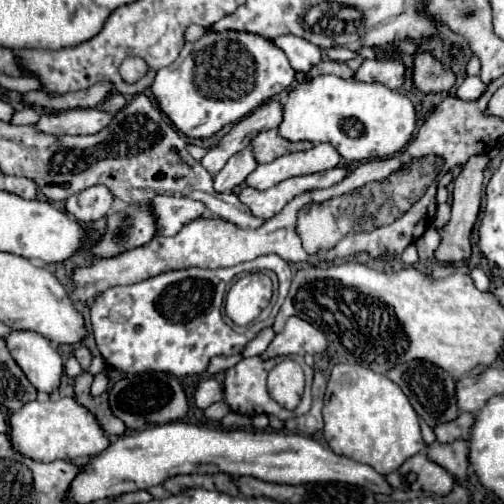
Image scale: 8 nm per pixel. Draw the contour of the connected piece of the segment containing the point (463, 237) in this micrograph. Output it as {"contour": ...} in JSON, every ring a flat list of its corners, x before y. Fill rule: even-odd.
{"contour":[[481,153,481,155,473,155,467,159,467,163,461,167,459,177,455,179,455,187,453,187,453,203,451,203,451,219,449,223,439,231,441,235,441,245,435,251,437,261,441,263,467,263,469,255,471,255,471,231,473,225,477,221,479,215,479,207,481,207,481,197,483,197,483,171,489,163,489,153]]}

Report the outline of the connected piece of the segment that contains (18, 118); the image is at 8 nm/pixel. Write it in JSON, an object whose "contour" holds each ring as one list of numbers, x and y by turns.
{"contour":[[23,109,23,111,17,111,13,117,11,117,11,123,13,125,35,125,39,119,41,119,43,113,35,111,35,109]]}

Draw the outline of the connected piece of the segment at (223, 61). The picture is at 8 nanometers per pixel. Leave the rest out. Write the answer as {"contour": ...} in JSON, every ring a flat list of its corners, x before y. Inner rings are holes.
{"contour":[[207,31,195,43,185,43,179,57,171,65,157,71,151,91,161,111,167,113,167,117,175,123,175,127,181,133,185,133,191,139,209,139,215,133,219,133,225,125,241,121,245,115,255,111,255,107,285,91,293,83,293,79,295,71,291,69,285,53,279,51,279,47,275,47,269,39,243,31]]}

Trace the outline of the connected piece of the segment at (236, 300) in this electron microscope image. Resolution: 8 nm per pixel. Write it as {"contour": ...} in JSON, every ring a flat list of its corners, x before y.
{"contour":[[249,273,241,277,227,293,227,315,237,325,253,321,271,299,271,279,265,273]]}

